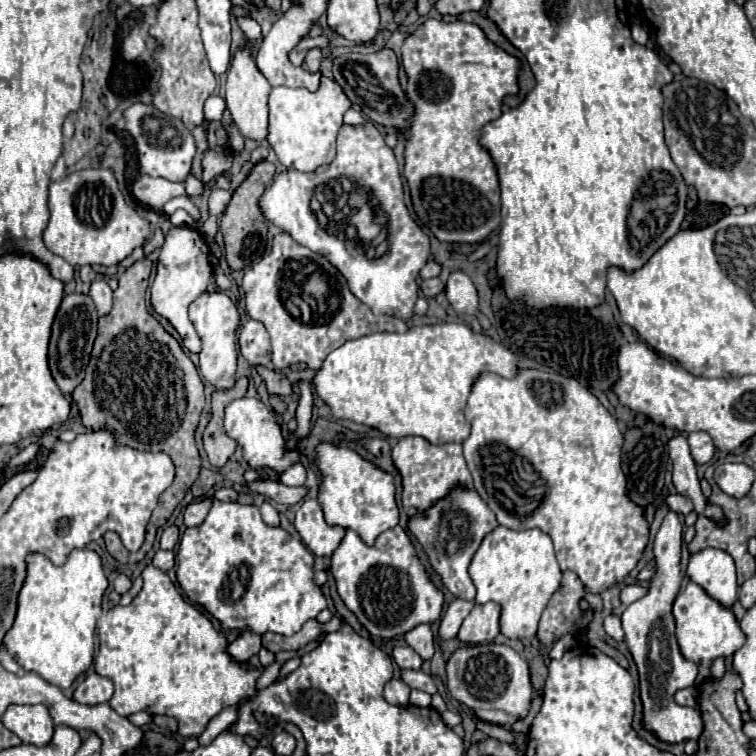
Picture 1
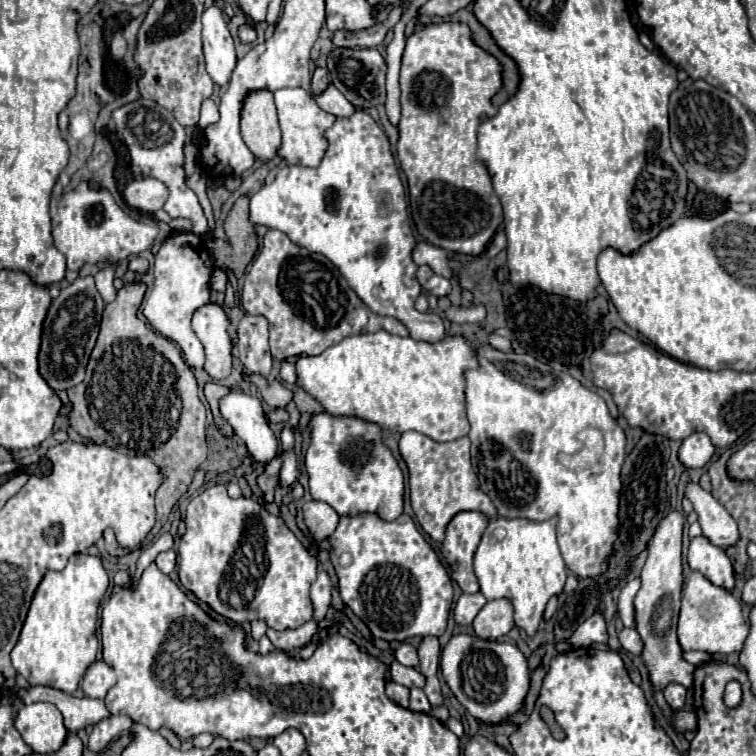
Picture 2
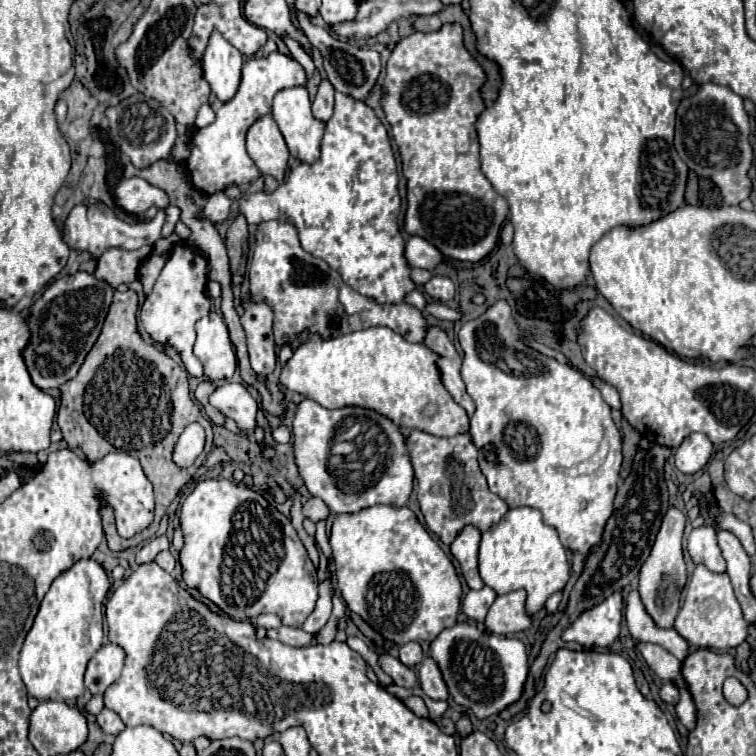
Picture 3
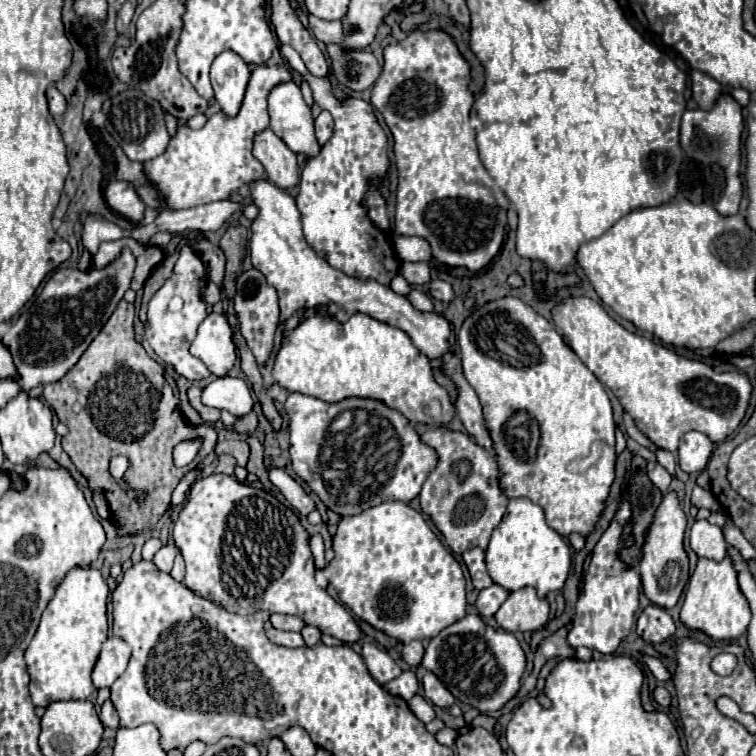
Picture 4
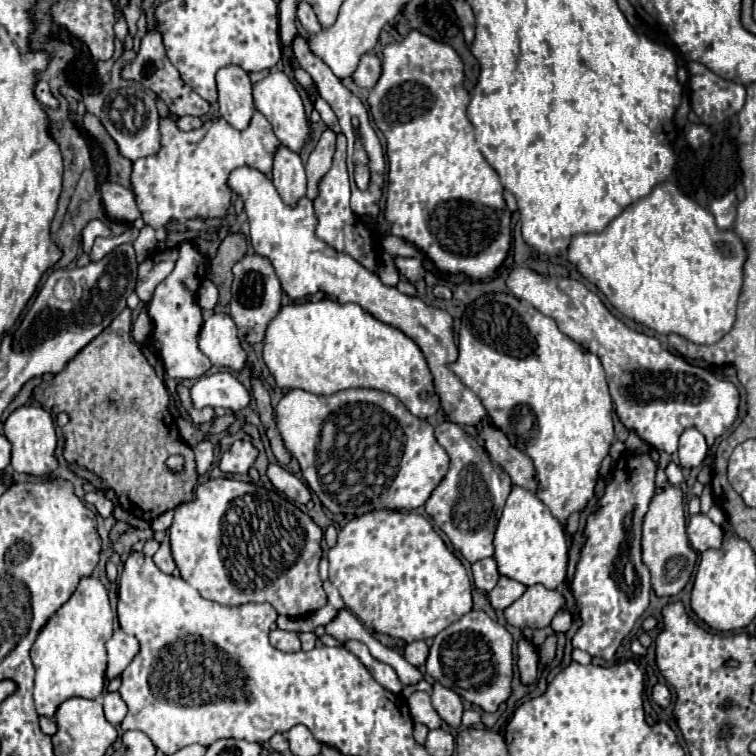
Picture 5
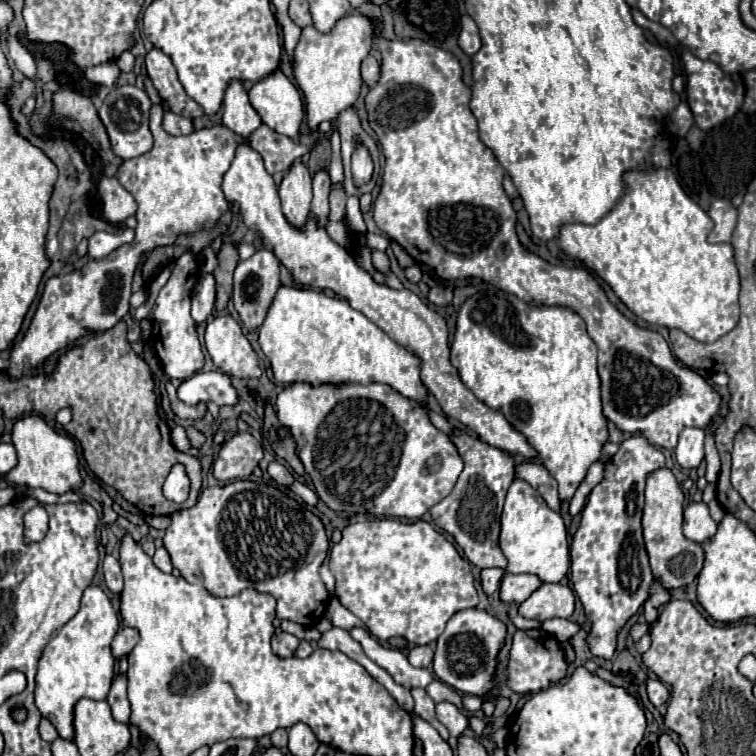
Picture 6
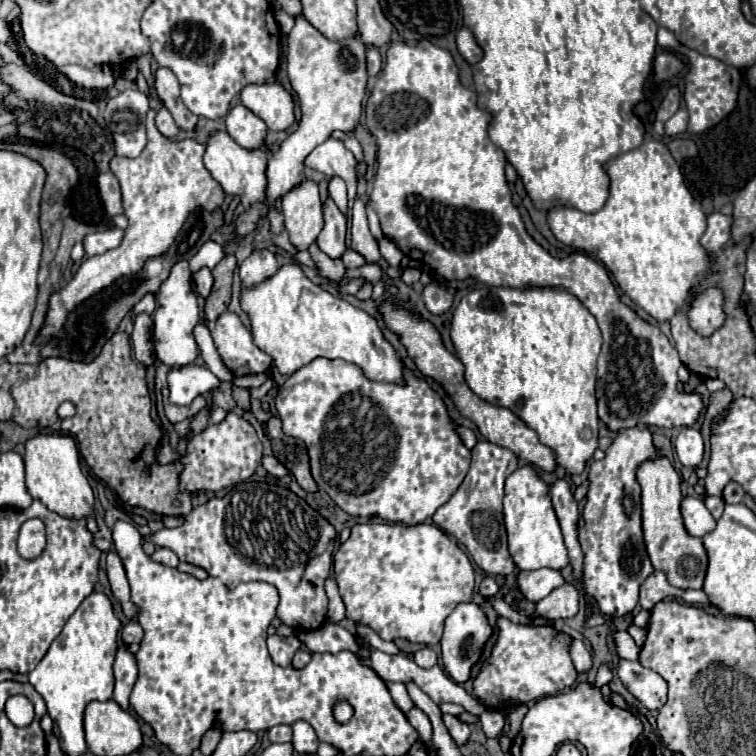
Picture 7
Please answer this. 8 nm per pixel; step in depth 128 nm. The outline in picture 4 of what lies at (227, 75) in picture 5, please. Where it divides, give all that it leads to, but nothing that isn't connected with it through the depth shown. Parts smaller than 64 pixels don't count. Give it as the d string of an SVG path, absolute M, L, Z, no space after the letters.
M224 50L220 52L220 56L216 56L210 68L210 80L216 94L216 102L220 104L224 114L236 116L246 92L248 78L250 68L240 56L236 56L236 52Z

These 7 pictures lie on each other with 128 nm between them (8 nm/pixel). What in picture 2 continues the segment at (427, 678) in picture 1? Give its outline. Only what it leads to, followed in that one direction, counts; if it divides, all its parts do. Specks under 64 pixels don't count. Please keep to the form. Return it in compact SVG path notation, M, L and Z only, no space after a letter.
M392 662L392 670L390 672L392 672L392 680L398 682L398 684L402 684L402 686L408 686L408 688L414 688L414 686L424 688L424 684L426 684L424 676L416 668L402 666L400 662Z

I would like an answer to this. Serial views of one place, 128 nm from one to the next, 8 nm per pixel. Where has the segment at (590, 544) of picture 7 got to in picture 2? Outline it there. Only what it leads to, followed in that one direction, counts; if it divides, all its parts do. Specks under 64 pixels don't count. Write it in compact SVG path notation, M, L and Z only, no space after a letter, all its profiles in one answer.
M594 614L574 630L574 634L568 638L568 644L580 648L580 646L590 646L594 642L606 642L606 640L608 640L606 622L602 614Z

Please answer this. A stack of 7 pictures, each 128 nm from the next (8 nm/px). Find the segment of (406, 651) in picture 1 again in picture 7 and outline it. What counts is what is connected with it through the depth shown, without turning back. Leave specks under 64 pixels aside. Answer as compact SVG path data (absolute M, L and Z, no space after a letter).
M420 648L418 652L414 652L414 662L420 666L420 668L432 668L436 662L438 662L438 656L432 648Z

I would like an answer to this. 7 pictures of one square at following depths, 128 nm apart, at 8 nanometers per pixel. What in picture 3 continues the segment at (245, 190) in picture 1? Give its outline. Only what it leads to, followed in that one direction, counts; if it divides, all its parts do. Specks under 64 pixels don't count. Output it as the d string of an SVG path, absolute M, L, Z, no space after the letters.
M242 214L234 218L226 232L226 248L230 256L230 270L232 270L232 282L240 284L244 280L244 244L248 240L248 224Z

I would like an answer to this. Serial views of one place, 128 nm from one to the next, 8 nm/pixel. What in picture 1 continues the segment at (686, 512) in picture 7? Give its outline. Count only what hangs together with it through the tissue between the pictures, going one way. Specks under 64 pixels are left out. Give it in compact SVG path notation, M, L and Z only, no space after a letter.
M706 548L698 554L692 554L686 574L724 608L734 608L734 602L738 600L738 584L734 560L728 552Z

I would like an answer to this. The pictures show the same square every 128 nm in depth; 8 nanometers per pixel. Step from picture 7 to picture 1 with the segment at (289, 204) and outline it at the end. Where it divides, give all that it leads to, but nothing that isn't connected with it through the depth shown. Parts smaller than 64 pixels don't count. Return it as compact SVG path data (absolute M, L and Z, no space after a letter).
M244 38L240 42L226 74L228 74L228 78L226 78L226 104L228 104L228 110L234 118L240 134L250 140L264 140L266 138L266 124L268 124L268 94L270 94L272 86L268 84L266 76L256 68L250 40Z

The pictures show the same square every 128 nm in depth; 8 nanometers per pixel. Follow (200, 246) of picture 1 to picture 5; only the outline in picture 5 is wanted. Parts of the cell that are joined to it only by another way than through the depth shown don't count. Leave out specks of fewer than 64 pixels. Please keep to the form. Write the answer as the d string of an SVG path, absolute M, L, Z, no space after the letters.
M184 242L178 248L178 260L174 270L166 276L164 282L160 282L154 290L152 302L148 304L148 316L152 320L152 344L158 350L162 362L164 362L164 370L168 376L184 380L184 378L202 378L208 370L210 370L210 360L198 350L198 334L200 334L200 326L202 326L202 308L196 304L196 290L200 288L200 284L206 278L206 258L194 248L192 242Z

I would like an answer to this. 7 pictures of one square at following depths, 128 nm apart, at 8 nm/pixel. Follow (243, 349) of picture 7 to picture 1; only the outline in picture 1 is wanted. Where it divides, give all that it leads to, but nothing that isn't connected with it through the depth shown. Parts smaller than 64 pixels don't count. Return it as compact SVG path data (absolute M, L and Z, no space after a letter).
M204 292L190 304L190 320L202 340L202 350L198 354L202 376L216 390L230 390L236 384L236 328L240 324L234 302L224 292Z

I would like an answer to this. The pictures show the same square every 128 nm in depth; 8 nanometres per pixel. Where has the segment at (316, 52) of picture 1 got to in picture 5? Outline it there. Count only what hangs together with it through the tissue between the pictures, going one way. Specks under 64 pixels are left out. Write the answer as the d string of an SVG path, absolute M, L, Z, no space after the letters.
M326 128L316 144L316 148L312 150L308 162L306 162L306 176L308 176L308 192L306 196L312 200L316 196L316 188L320 178L328 172L330 164L332 164L332 156L334 156L334 146L336 146L336 134Z

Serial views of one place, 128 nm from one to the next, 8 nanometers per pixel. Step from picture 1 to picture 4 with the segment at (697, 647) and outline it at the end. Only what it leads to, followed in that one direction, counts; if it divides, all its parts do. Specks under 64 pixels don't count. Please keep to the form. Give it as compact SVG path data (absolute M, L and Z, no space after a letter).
M700 558L694 574L690 576L680 610L680 620L688 630L700 630L712 640L738 640L750 622L750 608L736 582L736 570L730 558L712 562Z

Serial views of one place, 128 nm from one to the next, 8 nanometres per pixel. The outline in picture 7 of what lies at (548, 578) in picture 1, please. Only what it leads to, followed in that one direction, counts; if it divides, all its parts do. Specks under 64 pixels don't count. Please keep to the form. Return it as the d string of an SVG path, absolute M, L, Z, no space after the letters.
M522 466L506 480L504 494L504 526L508 534L508 552L520 570L538 570L538 568L556 568L564 570L568 560L568 550L560 532L558 518L554 514L548 484L530 468Z

